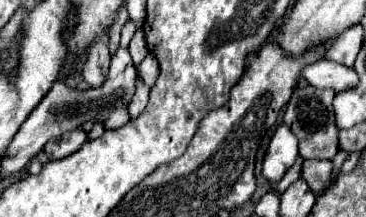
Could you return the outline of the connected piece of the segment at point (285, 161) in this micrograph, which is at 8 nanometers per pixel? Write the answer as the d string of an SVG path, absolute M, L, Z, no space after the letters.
M281 124L269 142L267 156L263 160L263 176L271 184L279 182L285 176L285 172L293 166L297 156L297 138L285 124Z

